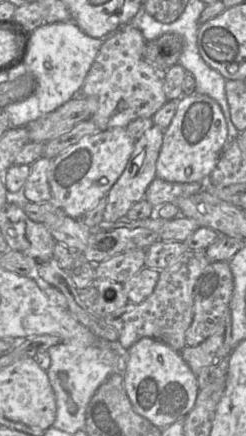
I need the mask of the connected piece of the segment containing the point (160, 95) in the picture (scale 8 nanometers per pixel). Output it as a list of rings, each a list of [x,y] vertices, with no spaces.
[[[127,24],[103,39],[98,54],[88,71],[80,93],[84,96],[95,96],[98,100],[98,108],[90,118],[100,130],[115,127],[126,128],[128,124],[137,118],[152,117],[168,100],[164,93],[164,82],[167,70],[155,68],[143,58],[143,50],[146,40],[142,32]]]

